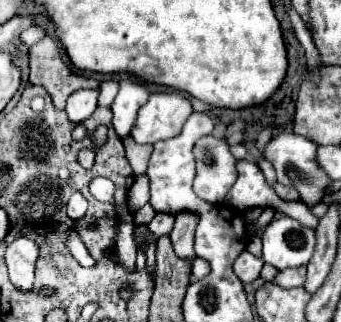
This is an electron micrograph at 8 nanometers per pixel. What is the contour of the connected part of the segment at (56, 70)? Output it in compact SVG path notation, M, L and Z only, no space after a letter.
M50 36L42 38L28 50L28 62L30 62L28 82L44 86L46 92L52 96L52 104L58 110L64 110L64 104L72 92L82 88L94 90L98 88L96 80L76 76L70 72L70 68L58 56L56 42Z

